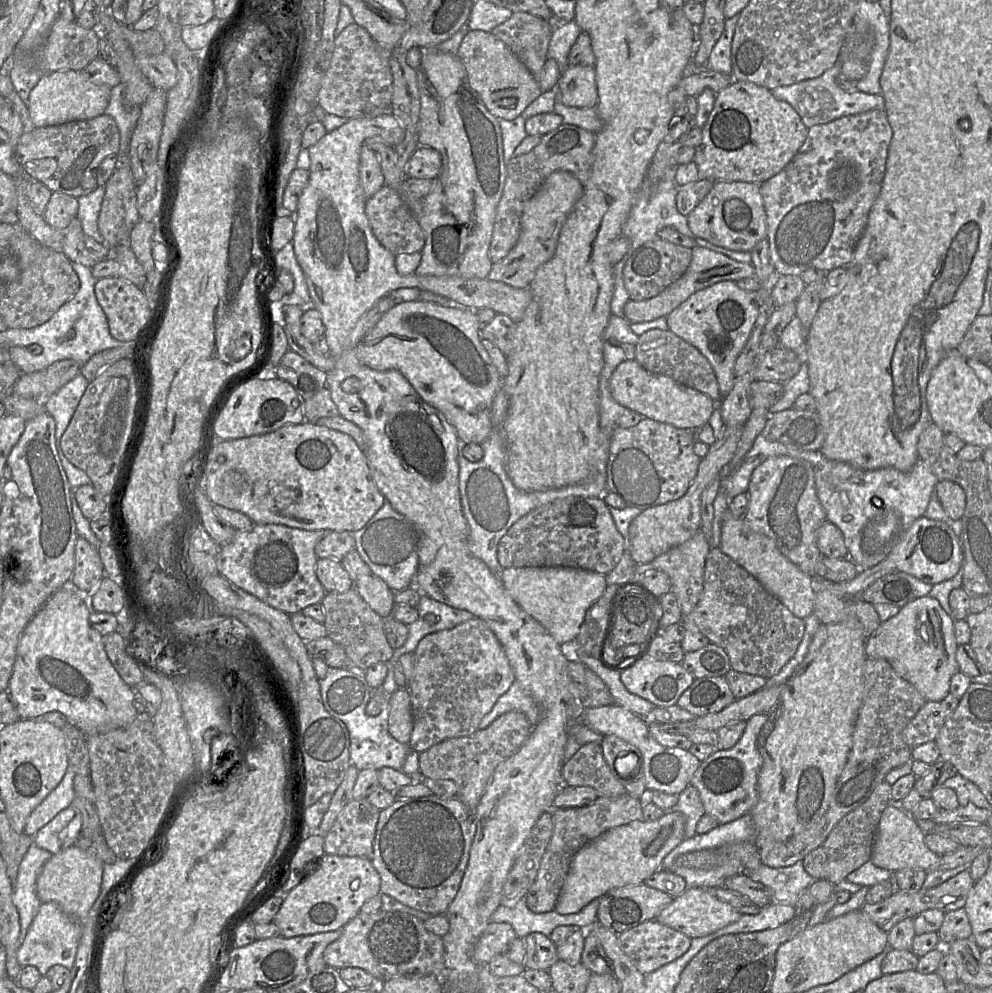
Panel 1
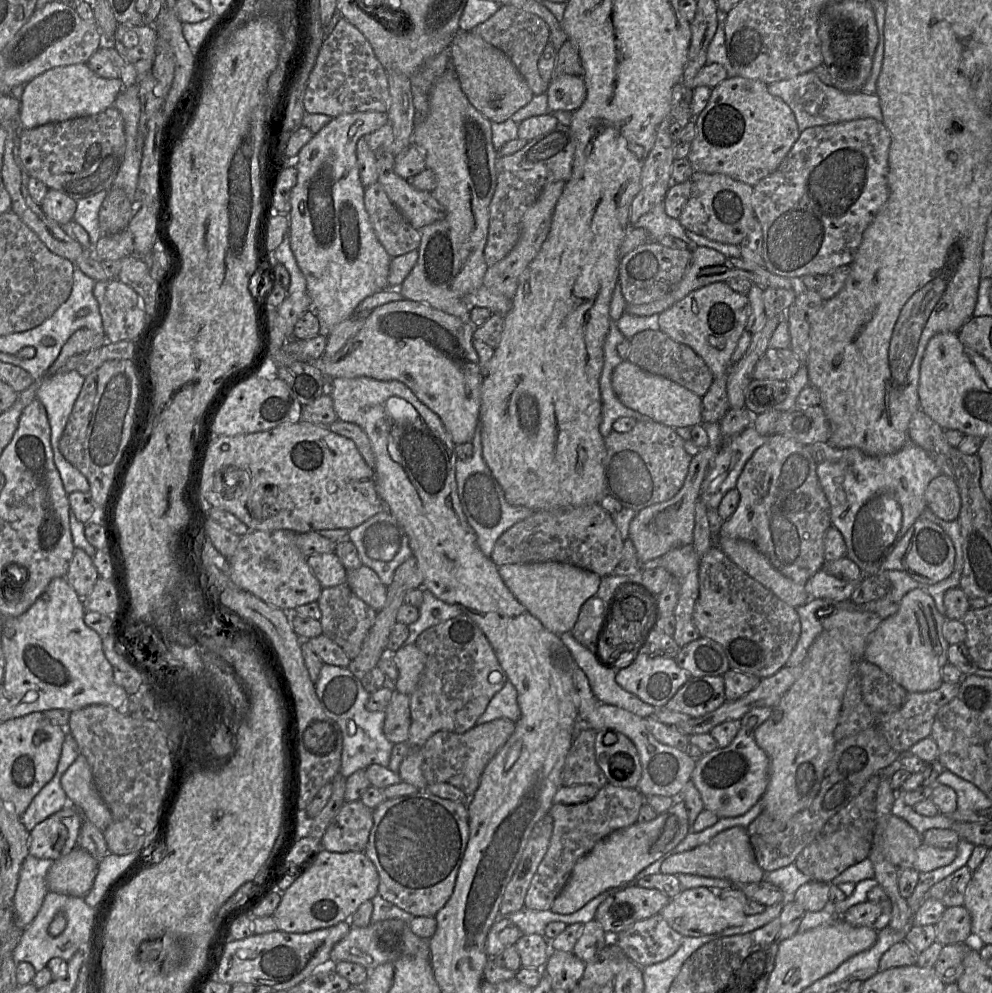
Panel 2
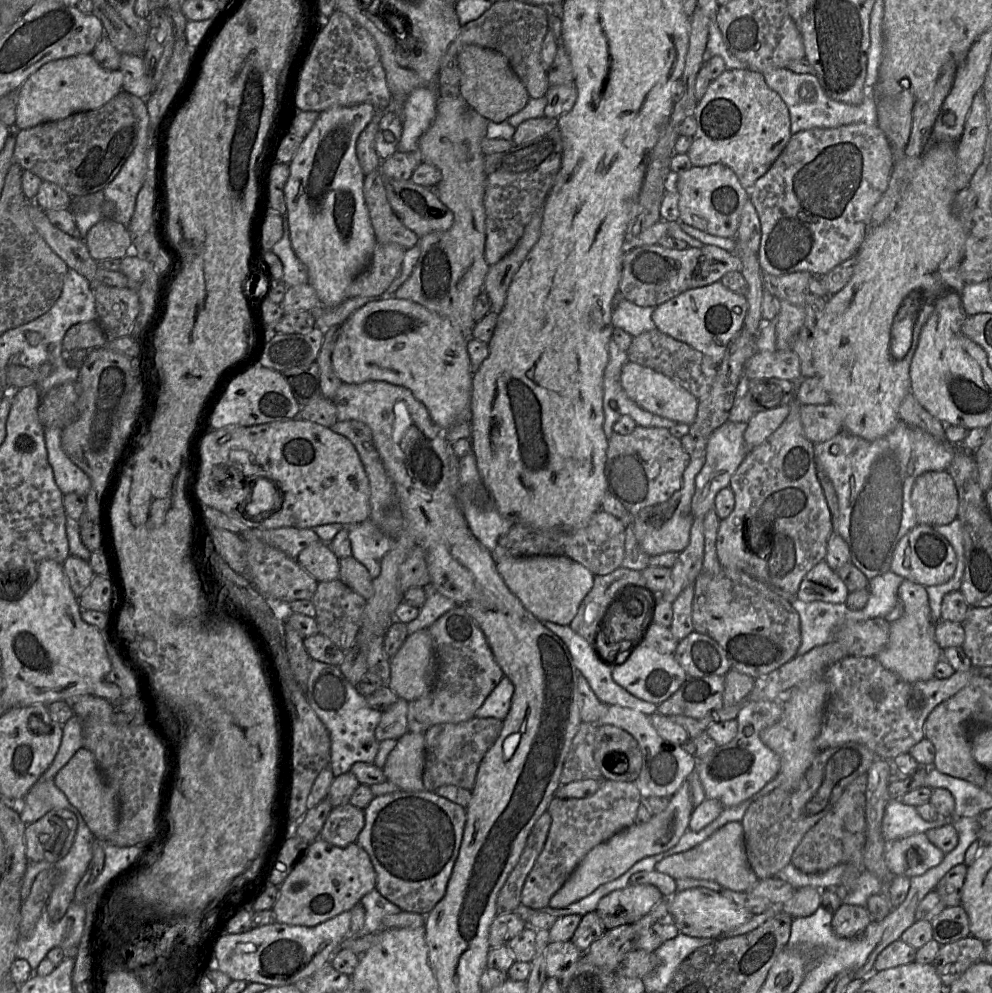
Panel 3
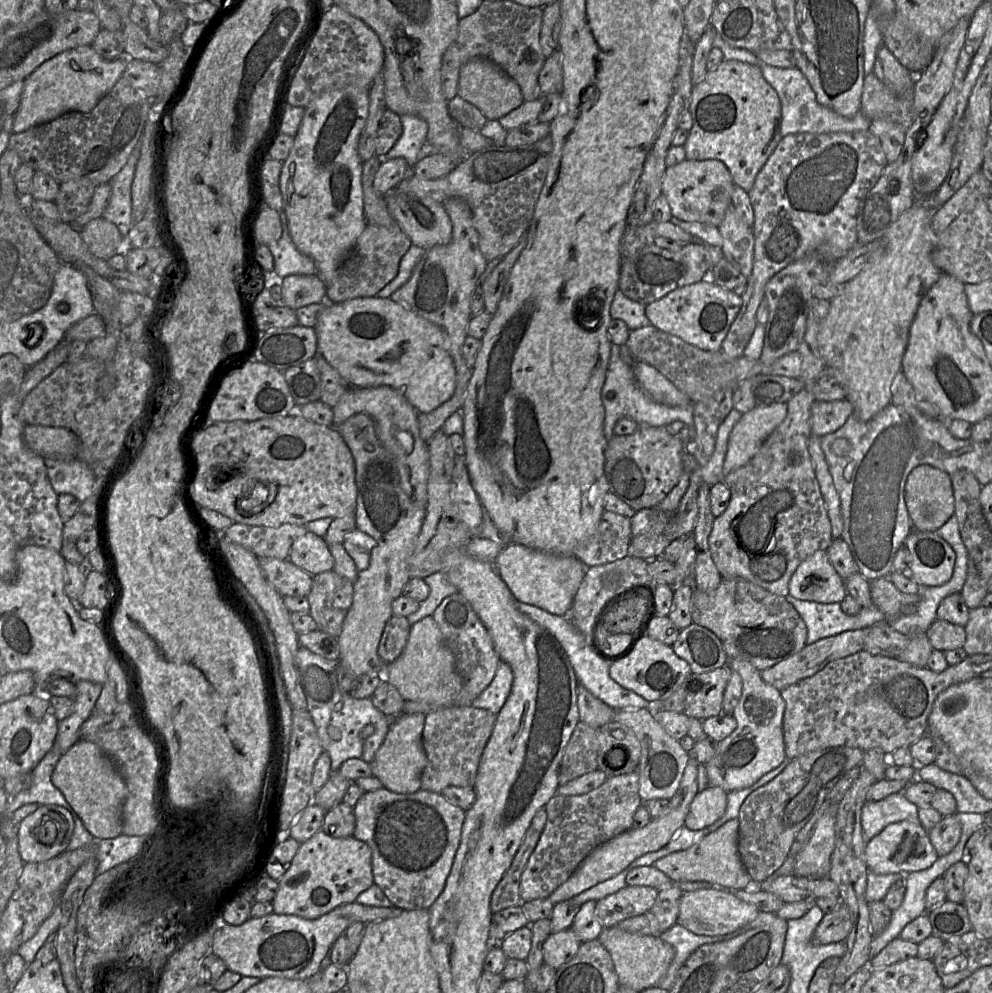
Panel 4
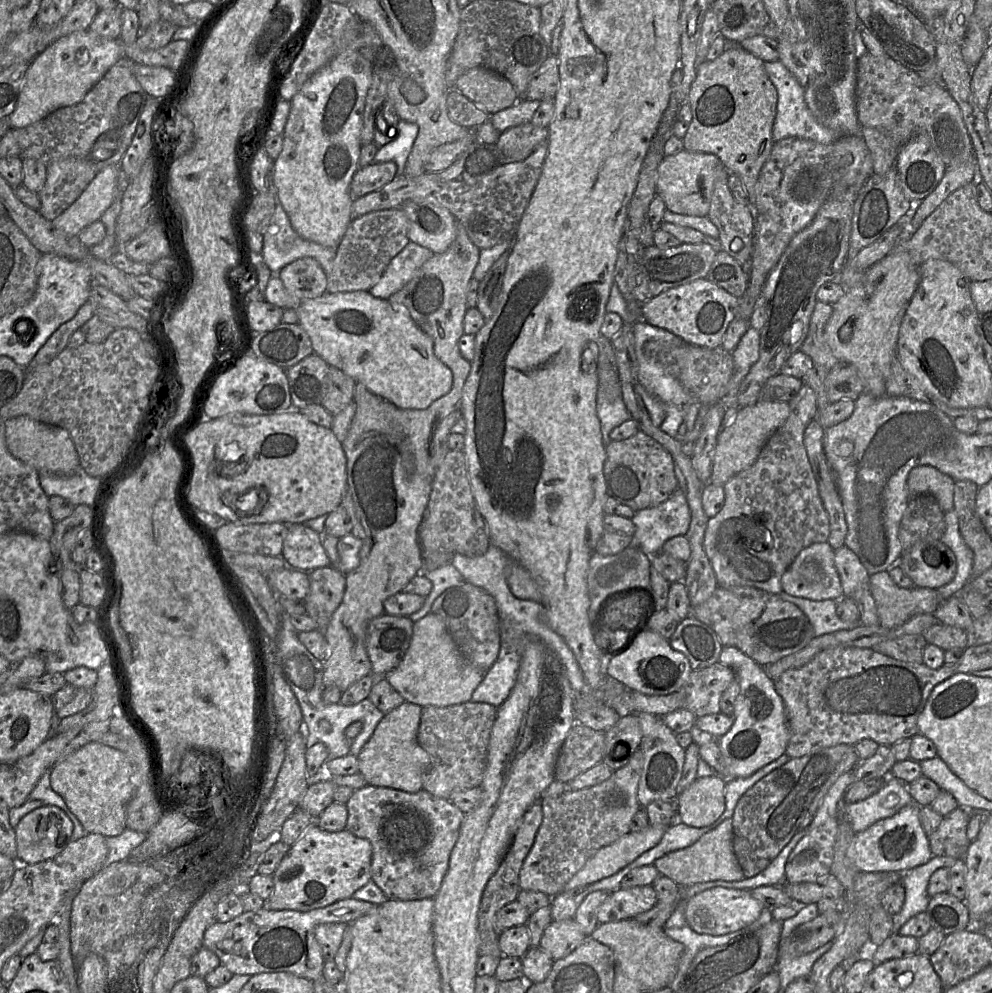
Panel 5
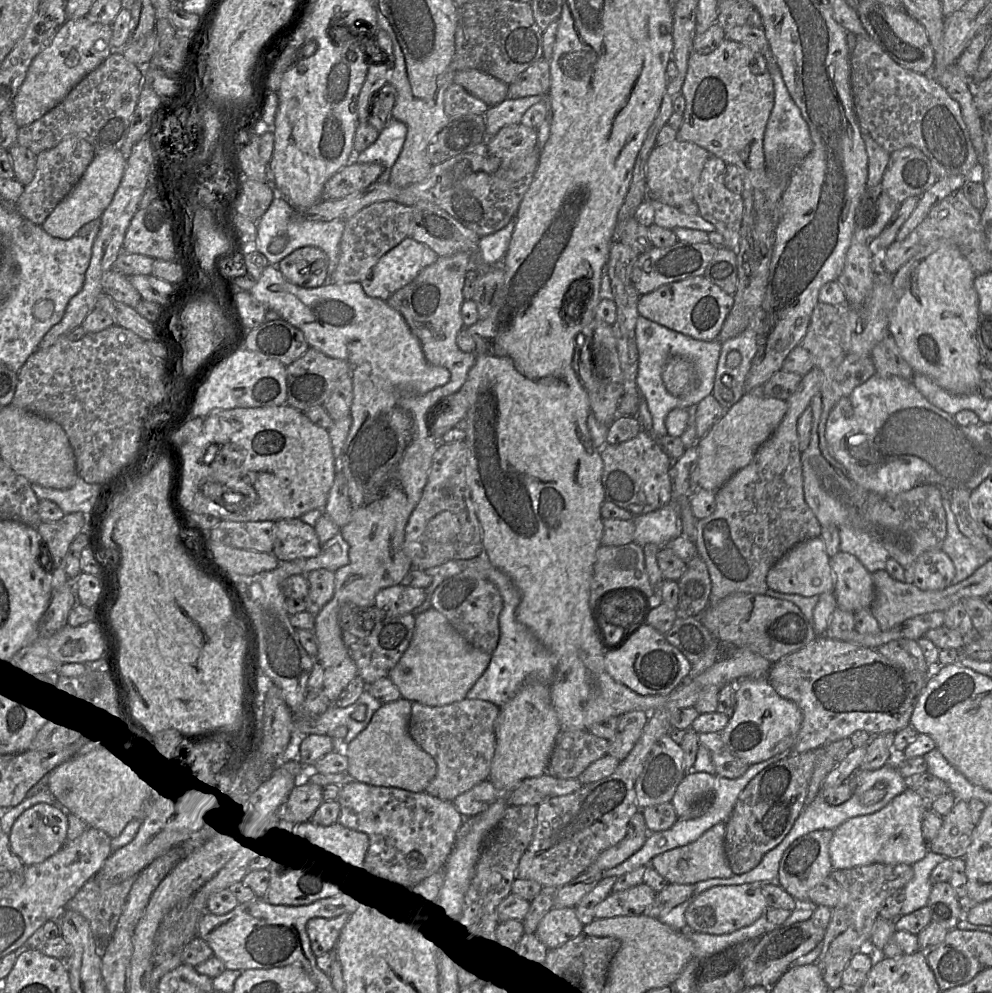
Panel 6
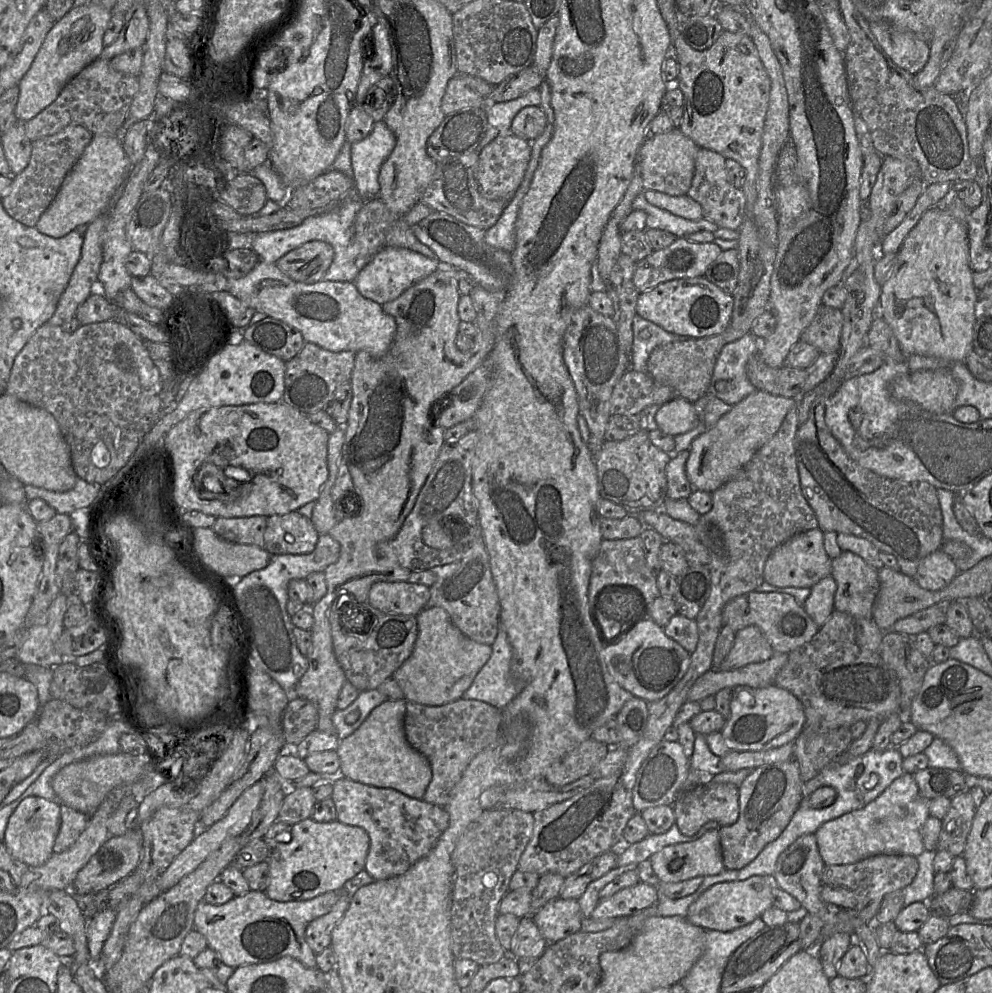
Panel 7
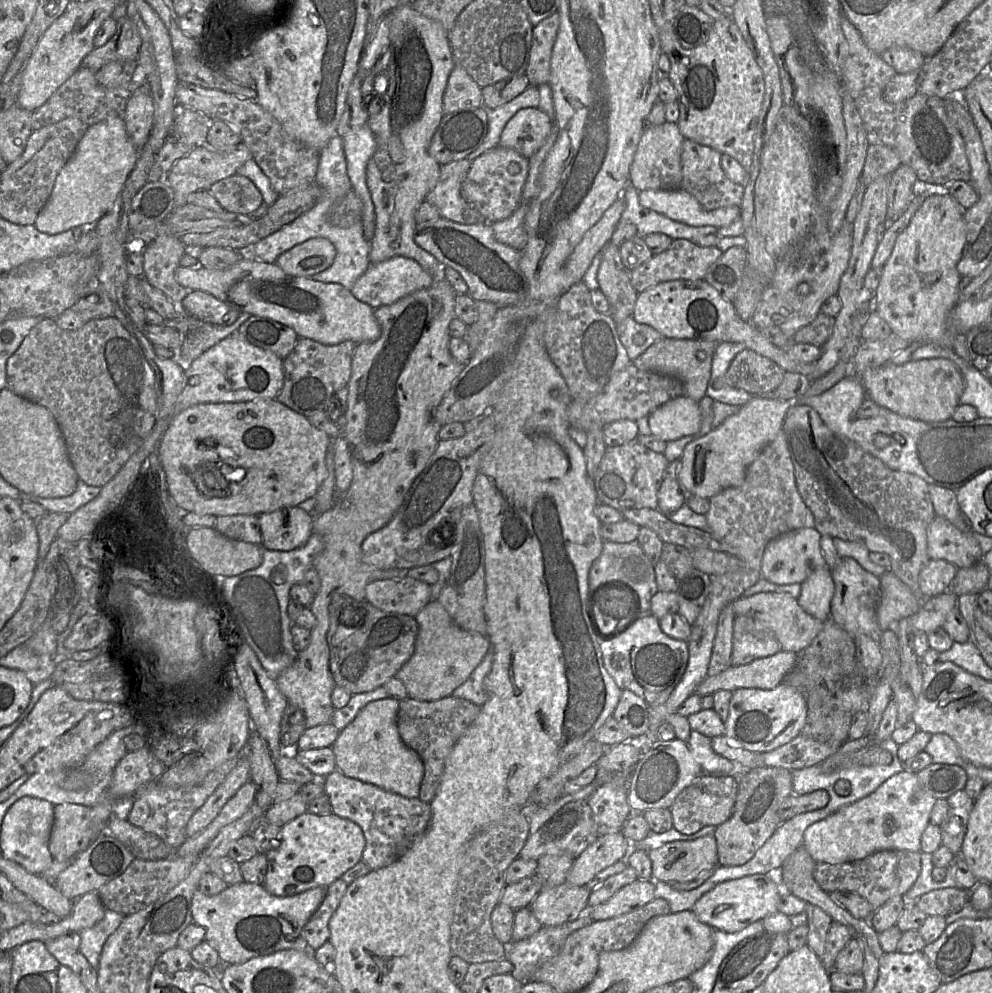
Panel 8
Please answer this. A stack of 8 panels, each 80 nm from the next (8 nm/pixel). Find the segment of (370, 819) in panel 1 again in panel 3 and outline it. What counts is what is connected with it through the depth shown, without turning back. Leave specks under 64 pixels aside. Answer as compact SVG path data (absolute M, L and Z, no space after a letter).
M350 803L343 804L331 810L319 837L331 845L346 847L357 841L364 825L364 811Z

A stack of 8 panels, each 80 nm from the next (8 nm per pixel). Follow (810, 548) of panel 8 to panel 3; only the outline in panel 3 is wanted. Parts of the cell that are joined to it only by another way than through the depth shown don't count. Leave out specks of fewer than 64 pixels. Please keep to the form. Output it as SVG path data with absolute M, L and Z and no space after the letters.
M823 560L805 575L796 597L805 602L845 603L848 594L846 585Z

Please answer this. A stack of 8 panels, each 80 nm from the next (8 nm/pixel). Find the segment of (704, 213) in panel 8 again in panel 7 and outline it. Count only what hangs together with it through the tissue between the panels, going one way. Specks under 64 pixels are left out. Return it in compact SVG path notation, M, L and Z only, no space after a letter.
M652 190L644 191L643 195L650 204L676 216L692 221L697 221L703 218L703 211L700 204L688 195L670 196Z

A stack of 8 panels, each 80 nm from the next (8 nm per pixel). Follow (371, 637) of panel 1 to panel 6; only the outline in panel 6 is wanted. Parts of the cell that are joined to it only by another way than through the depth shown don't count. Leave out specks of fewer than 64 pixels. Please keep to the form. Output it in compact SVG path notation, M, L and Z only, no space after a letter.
M317 569L306 575L309 593L303 600L306 611L314 617L332 599L335 590L335 574L326 569Z

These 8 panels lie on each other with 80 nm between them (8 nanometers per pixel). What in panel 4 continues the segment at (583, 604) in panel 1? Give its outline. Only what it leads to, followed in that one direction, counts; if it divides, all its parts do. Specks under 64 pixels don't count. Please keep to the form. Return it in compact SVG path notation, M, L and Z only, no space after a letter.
M508 543L494 561L494 567L519 602L566 617L586 575L587 566L573 555L556 555Z

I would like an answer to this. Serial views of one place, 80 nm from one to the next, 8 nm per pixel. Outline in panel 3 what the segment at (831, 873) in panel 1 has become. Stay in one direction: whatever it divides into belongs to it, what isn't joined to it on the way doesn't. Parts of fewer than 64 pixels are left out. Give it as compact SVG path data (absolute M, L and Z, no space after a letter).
M867 775L858 776L844 791L841 798L835 804L833 809L818 821L802 838L799 845L793 851L791 864L800 871L807 874L823 873L841 863L843 863L843 833L847 830L851 833L864 833L866 836L866 789Z

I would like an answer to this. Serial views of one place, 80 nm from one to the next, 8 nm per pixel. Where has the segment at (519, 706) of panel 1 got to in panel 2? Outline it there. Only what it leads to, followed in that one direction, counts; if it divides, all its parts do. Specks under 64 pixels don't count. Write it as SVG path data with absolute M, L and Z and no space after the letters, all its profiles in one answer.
M507 681L504 687L490 700L485 712L478 718L477 724L483 724L499 718L516 722L521 716L517 701L517 690Z

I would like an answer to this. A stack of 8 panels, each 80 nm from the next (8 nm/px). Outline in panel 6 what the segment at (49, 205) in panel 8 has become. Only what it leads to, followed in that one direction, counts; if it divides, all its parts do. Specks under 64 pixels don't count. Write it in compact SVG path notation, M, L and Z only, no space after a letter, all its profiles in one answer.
M121 150L96 154L80 181L41 224L42 229L52 237L68 239L75 236L85 224L100 219L121 183L126 166L127 161Z

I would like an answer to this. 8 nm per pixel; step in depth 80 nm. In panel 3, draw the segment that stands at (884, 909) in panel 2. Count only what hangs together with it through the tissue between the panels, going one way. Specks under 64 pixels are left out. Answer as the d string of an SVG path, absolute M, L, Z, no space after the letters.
M842 903L833 913L831 926L842 938L854 938L864 933L873 924L869 912L863 906Z

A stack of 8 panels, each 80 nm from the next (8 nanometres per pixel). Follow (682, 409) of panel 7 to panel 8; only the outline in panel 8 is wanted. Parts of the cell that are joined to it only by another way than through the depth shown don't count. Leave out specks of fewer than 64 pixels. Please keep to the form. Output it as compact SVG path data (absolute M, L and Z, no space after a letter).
M687 396L667 401L648 415L651 434L669 442L695 434L701 427L698 402Z

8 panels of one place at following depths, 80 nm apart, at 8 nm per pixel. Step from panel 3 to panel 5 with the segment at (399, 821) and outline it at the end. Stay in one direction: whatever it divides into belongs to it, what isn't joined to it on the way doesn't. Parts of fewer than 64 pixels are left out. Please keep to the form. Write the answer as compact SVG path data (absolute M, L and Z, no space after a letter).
M368 784L354 790L346 807L346 829L370 842L371 880L386 897L402 901L434 898L447 872L466 814L449 799L423 789L408 793Z

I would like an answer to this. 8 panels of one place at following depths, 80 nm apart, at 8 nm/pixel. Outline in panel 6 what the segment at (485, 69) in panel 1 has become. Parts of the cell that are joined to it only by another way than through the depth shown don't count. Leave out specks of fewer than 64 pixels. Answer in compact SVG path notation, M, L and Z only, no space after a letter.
M477 69L456 72L454 82L488 106L495 106L508 98L508 84Z

